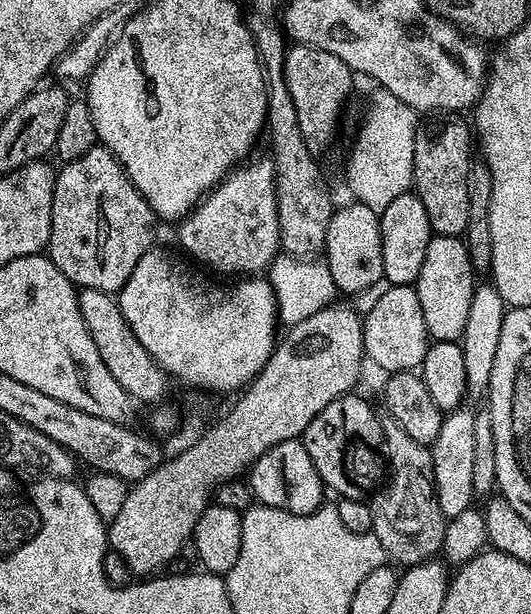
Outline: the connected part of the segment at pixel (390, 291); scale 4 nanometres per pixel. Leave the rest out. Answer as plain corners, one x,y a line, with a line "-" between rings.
388,285
385,290
362,321
365,358
385,374
418,369
425,359
430,337
426,331
426,320
423,318
416,287

